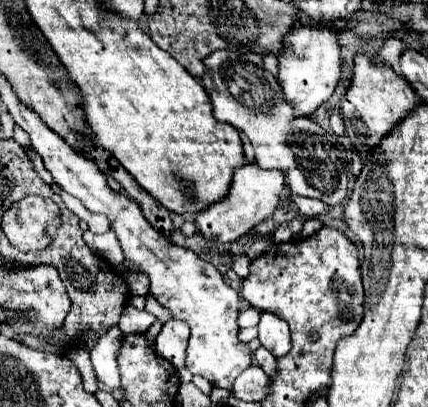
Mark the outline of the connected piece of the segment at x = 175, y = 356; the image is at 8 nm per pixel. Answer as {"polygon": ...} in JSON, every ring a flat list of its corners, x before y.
{"polygon":[[170,320,156,336,156,352,166,358,174,368,184,368,184,356,188,346,190,328,182,320]]}

